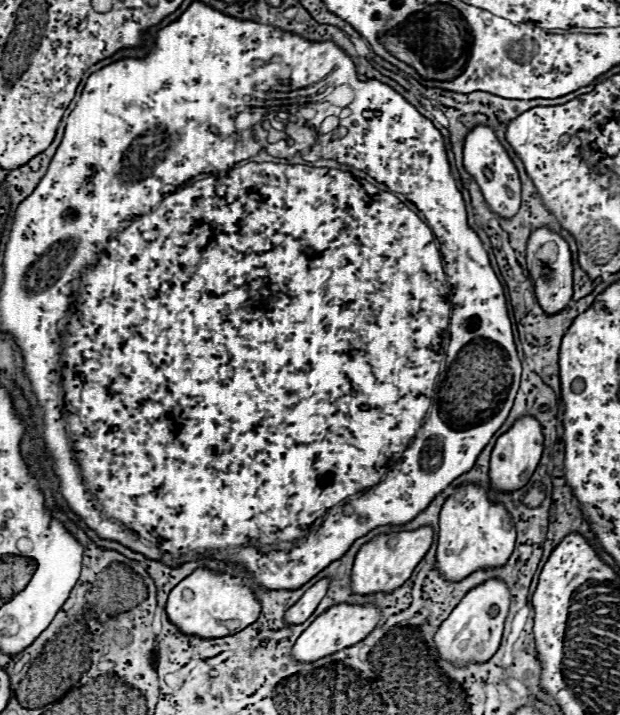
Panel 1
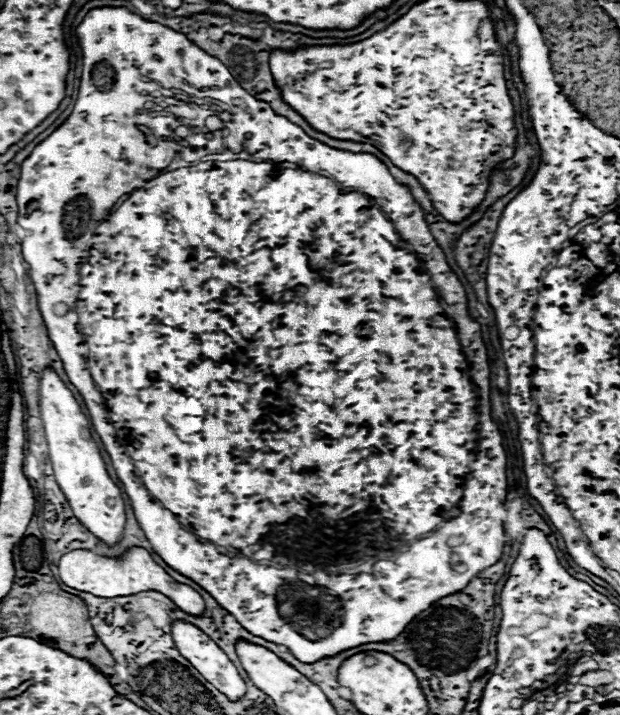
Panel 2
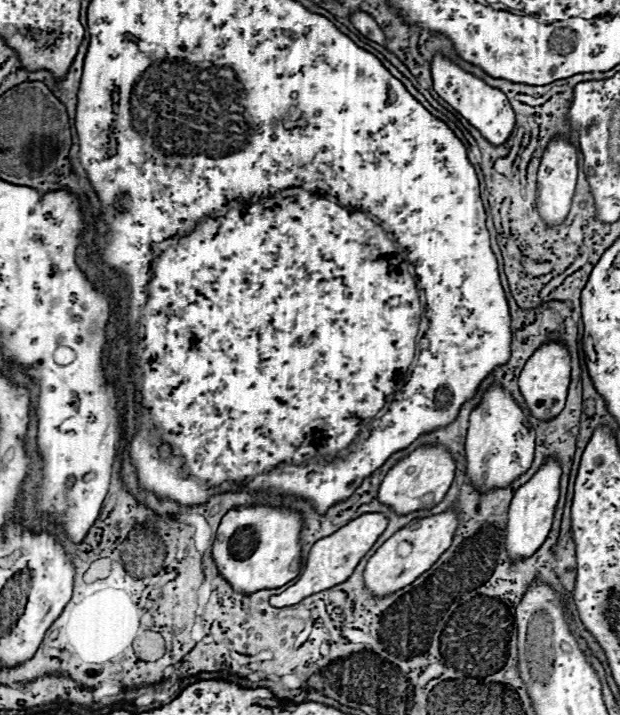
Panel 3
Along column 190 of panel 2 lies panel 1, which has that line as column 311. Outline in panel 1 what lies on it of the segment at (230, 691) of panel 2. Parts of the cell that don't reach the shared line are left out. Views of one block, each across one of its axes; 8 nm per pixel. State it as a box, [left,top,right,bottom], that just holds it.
[292,604,380,662]

